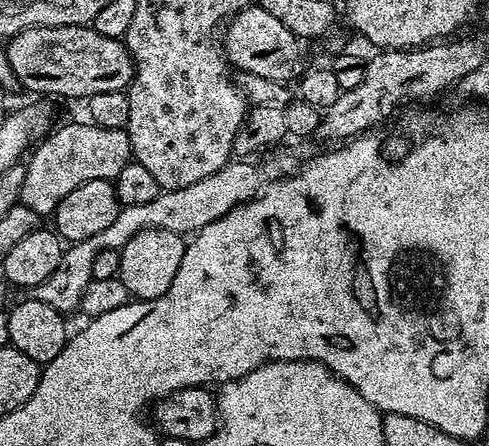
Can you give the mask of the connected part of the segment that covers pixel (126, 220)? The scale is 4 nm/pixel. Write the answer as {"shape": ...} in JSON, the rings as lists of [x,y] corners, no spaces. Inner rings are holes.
{"shape":[[[285,152],[271,157],[266,164],[253,163],[257,162],[224,164],[215,174],[211,174],[199,182],[191,182],[191,186],[163,190],[151,202],[142,202],[139,206],[122,207],[115,222],[111,222],[111,226],[107,226],[107,230],[99,230],[99,234],[95,234],[95,238],[70,243],[62,251],[59,266],[55,266],[55,274],[51,274],[51,278],[47,278],[42,284],[31,289],[32,299],[47,302],[47,306],[51,306],[56,312],[62,314],[76,313],[81,307],[83,290],[87,290],[87,286],[94,279],[91,262],[95,262],[95,254],[99,254],[99,250],[111,250],[112,248],[119,250],[124,244],[131,242],[131,238],[135,238],[135,234],[148,228],[196,234],[203,226],[223,218],[223,214],[252,200],[270,182],[296,172],[299,167],[299,160],[288,156]]]}

